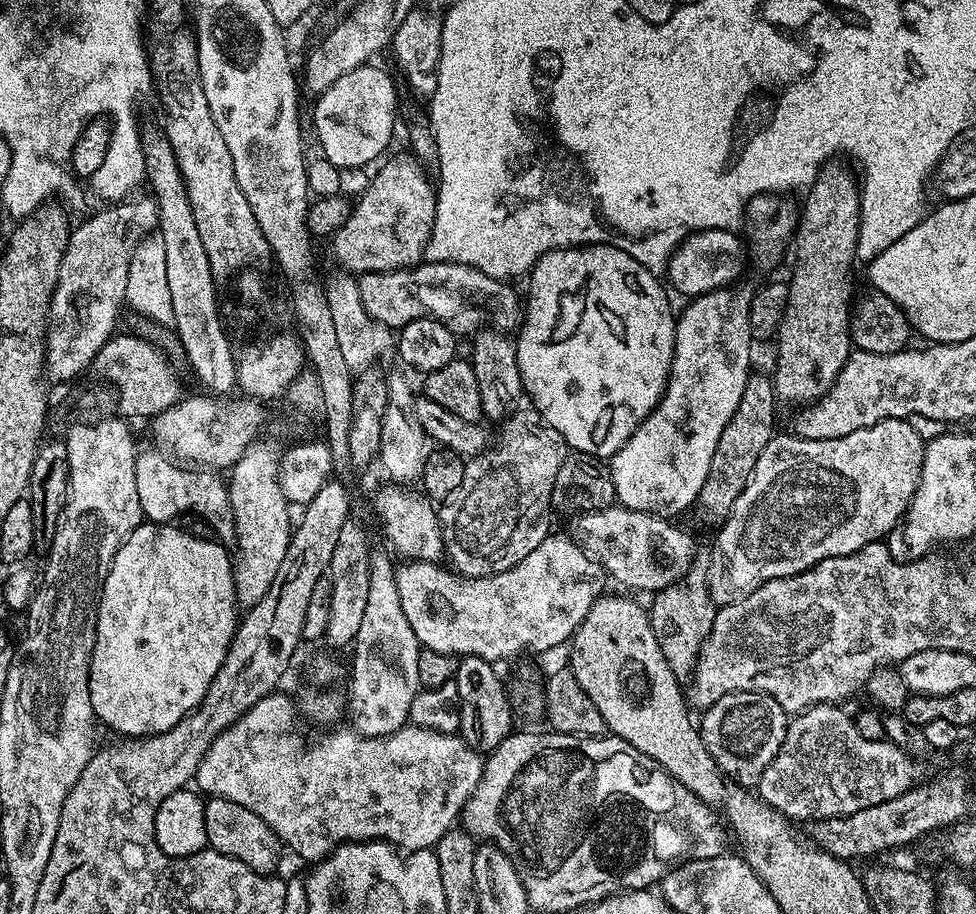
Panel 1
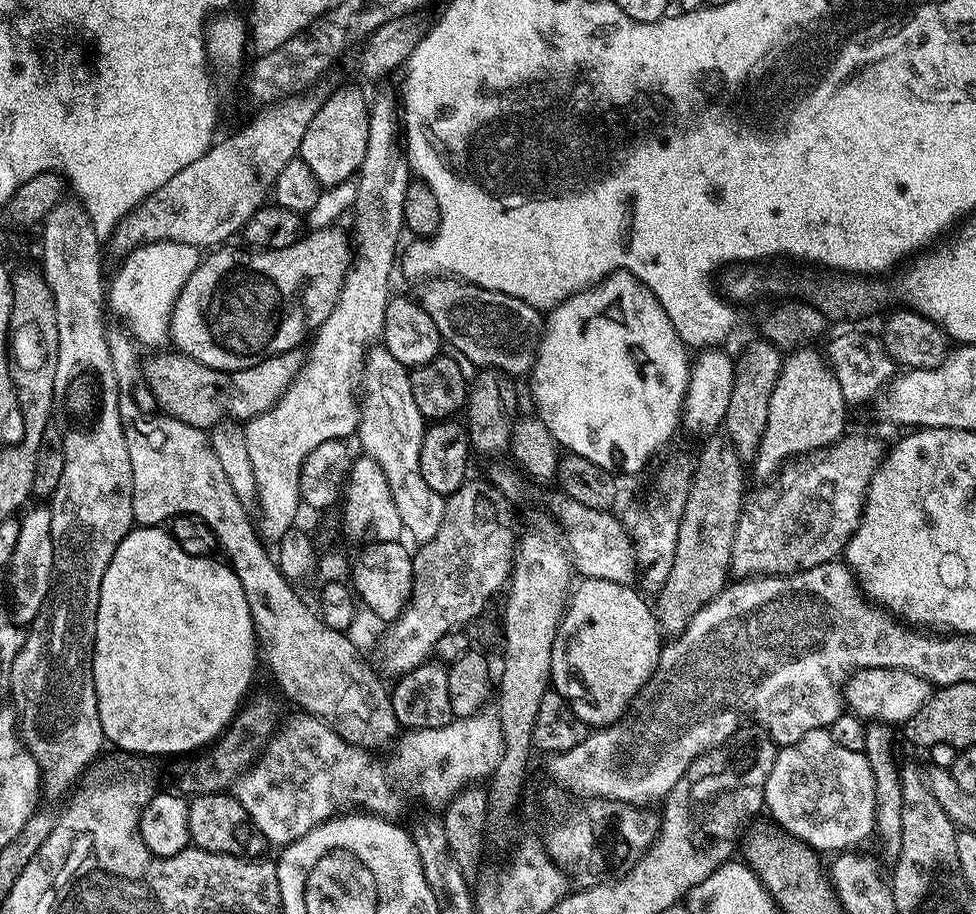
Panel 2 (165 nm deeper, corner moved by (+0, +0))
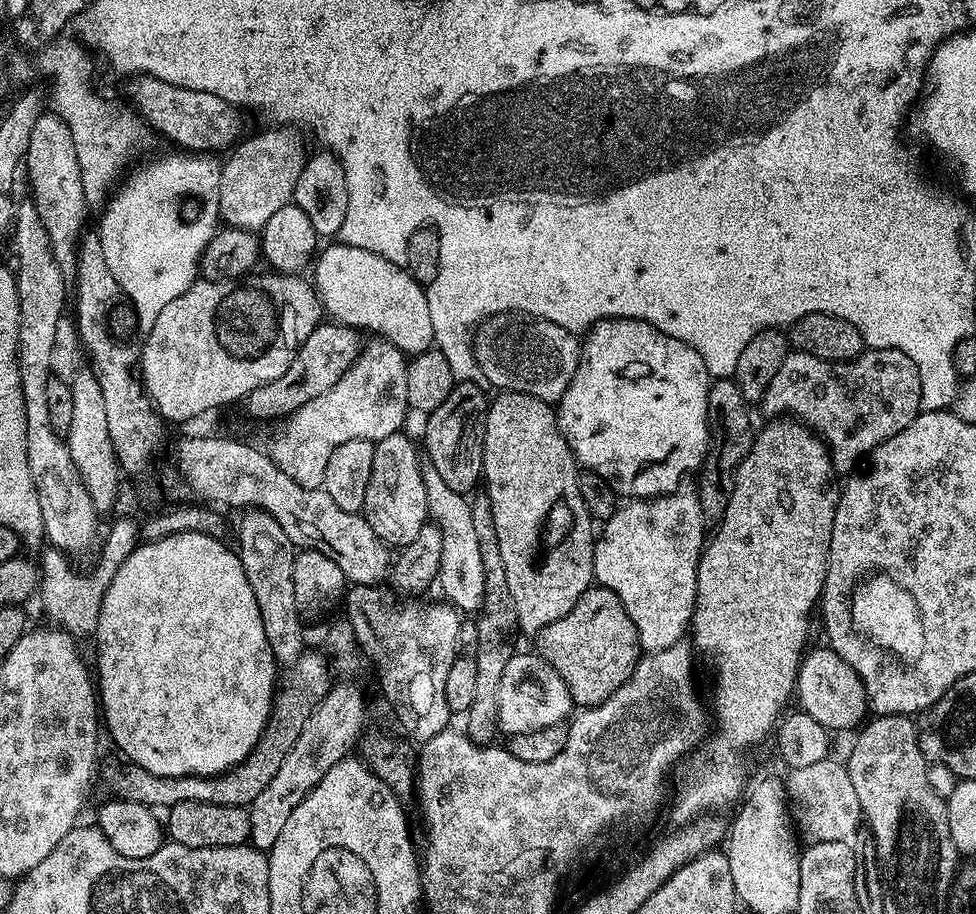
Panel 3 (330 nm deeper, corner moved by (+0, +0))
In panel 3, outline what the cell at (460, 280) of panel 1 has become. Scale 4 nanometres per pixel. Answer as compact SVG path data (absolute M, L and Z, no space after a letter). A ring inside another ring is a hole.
M527 314L489 316L475 329L472 353L489 385L500 392L521 392L559 402L580 365L582 340L577 333Z

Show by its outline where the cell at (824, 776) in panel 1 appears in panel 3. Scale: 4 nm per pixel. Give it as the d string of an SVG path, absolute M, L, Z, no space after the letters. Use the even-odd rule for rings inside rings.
M835 758L814 762L814 766L791 769L786 776L787 803L795 827L804 831L809 841L834 842L855 837L862 824L858 794L850 783L850 774L843 763Z

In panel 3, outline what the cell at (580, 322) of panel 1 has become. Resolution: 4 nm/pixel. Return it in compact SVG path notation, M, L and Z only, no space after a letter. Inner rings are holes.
M600 320L588 329L582 340L580 365L556 408L556 420L560 424L560 432L566 438L576 463L581 469L598 474L603 480L611 482L617 497L634 500L647 500L649 496L667 496L680 487L687 472L695 473L708 457L710 433L708 430L708 386L710 377L702 358L690 346L686 346L678 338L670 338L662 334L645 320Z

